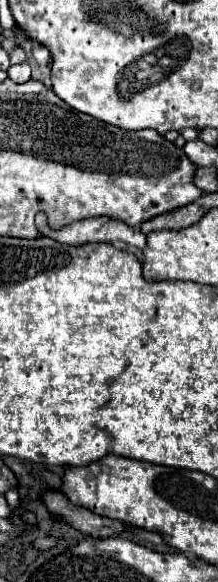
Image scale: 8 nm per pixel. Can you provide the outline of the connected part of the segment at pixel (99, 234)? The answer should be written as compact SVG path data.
M40 212L35 217L35 223L41 235L53 238L67 246L83 246L83 244L115 242L115 240L123 240L125 244L137 246L139 250L145 250L145 246L147 246L147 242L145 242L147 236L143 232L139 232L127 224L109 220L109 218L79 220L67 228L52 230L47 224L45 214Z

